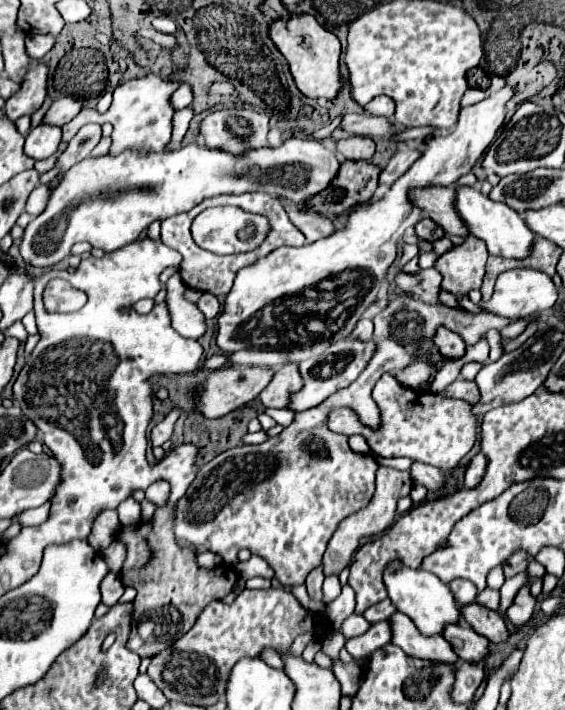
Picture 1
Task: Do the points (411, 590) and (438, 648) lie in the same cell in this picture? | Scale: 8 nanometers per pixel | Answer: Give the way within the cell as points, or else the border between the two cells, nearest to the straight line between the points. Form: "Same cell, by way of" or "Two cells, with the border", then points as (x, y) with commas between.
Two cells, with the border (397, 611), (403, 612), (410, 618), (416, 625), (416, 628), (422, 631), (422, 634), (426, 636), (441, 635)

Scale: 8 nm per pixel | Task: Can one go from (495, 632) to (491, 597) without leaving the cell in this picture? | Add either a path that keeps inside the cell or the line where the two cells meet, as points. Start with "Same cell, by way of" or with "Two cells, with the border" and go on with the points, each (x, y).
Two cells, with the border (476, 601), (478, 601), (480, 604), (483, 604), (484, 606), (487, 606), (488, 608), (491, 608), (492, 610), (499, 611)

